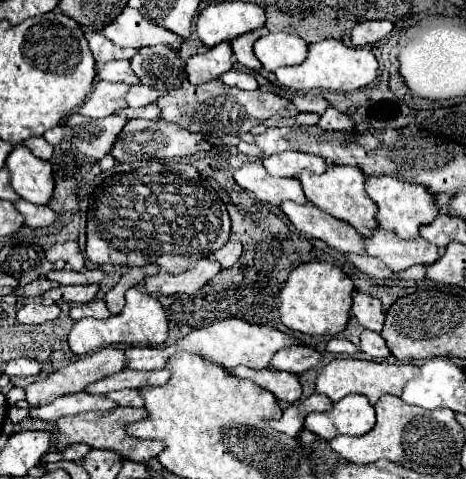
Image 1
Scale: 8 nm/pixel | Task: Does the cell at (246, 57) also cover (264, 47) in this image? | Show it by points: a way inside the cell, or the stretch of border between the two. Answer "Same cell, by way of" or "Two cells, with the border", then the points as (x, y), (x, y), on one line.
Two cells, with the border (263, 68), (262, 63), (254, 54), (253, 47), (256, 40), (263, 36), (265, 31)

